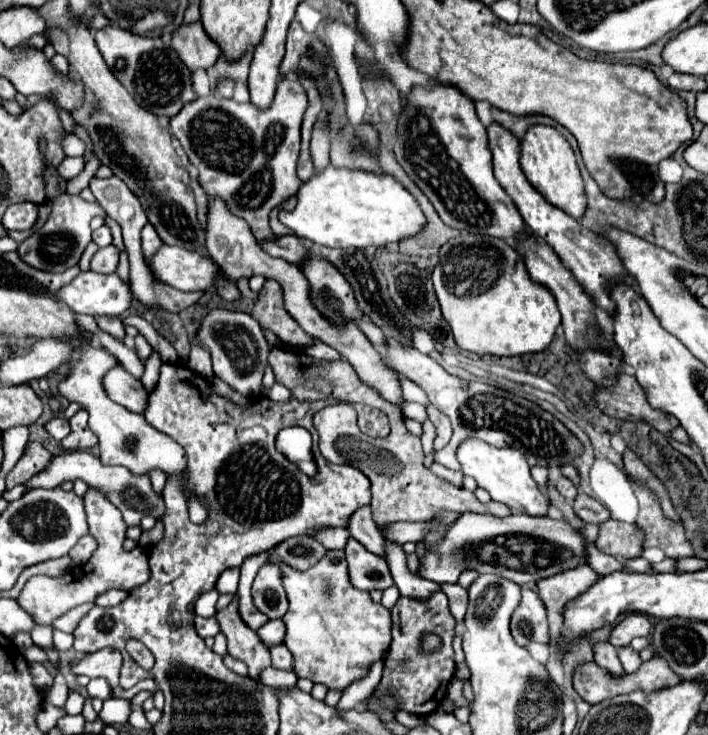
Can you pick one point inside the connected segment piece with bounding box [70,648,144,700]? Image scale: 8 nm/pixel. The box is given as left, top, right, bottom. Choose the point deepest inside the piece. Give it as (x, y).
(106, 663)

